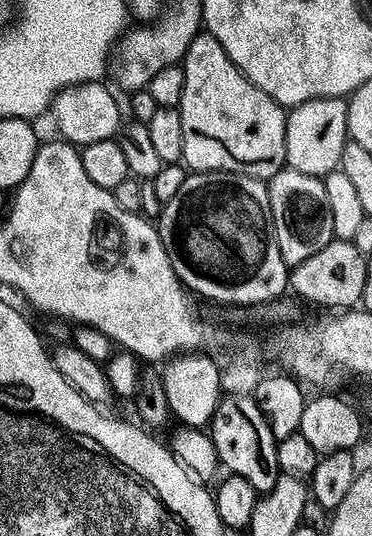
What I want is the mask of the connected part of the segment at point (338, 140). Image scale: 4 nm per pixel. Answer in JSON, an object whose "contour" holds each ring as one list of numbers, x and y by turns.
{"contour":[[321,97,293,106,286,114,286,165,304,175,325,178,341,166,347,127,348,111,341,97]]}

